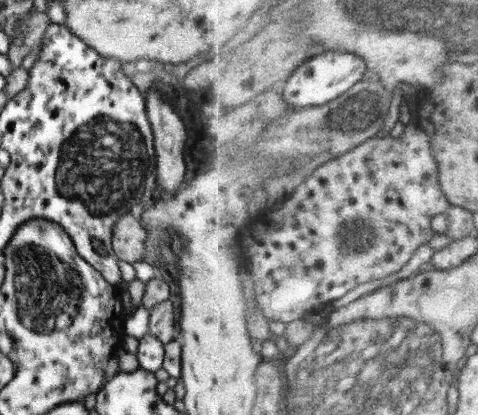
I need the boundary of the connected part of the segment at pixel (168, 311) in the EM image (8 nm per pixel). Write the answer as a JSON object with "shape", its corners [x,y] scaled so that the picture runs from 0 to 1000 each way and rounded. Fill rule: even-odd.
{"shape":[[[354,720],[333,728],[310,745],[310,802],[328,814],[333,824],[345,829],[370,814],[366,781],[370,761],[362,752],[362,728]]]}

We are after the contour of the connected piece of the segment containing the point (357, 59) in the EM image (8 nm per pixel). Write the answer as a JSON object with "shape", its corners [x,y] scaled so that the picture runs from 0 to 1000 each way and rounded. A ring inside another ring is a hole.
{"shape":[[[688,123],[672,130],[672,135],[659,135],[655,145],[638,149],[634,159],[617,164],[590,222],[596,227],[596,246],[609,251],[611,263],[617,263],[613,255],[634,255],[638,260],[638,255],[684,253],[726,224],[751,195],[770,186],[768,173],[770,152],[751,130]]]}

